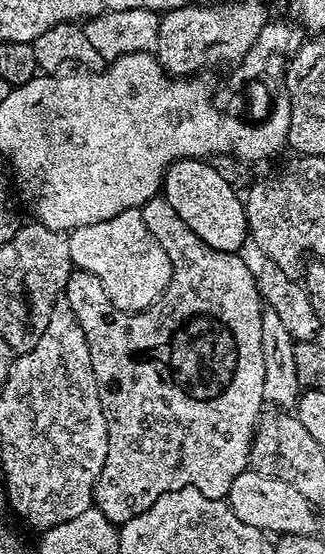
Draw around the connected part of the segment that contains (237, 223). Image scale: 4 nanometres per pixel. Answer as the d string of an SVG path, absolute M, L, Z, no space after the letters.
M182 158L167 171L161 194L209 248L226 254L242 251L243 241L249 238L247 208L241 194L231 187L230 180L215 164L201 158Z

